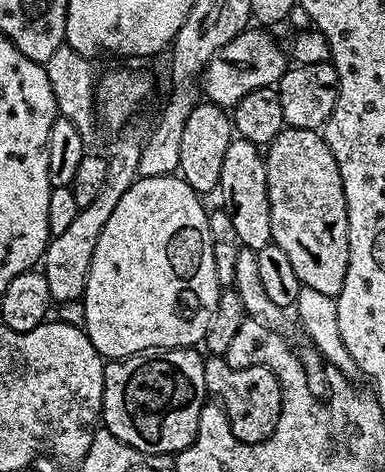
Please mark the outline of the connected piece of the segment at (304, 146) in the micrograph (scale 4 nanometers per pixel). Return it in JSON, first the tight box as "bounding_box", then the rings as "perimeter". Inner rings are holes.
{"bounding_box":[264,127,349,296],"perimeter":[[[285,127],[267,144],[264,152],[267,169],[267,193],[271,213],[272,246],[283,249],[295,269],[295,277],[303,287],[316,289],[318,293],[337,296],[343,289],[343,277],[347,277],[349,264],[349,229],[347,201],[343,193],[343,177],[339,177],[339,165],[335,153],[327,145],[320,130]]]}

